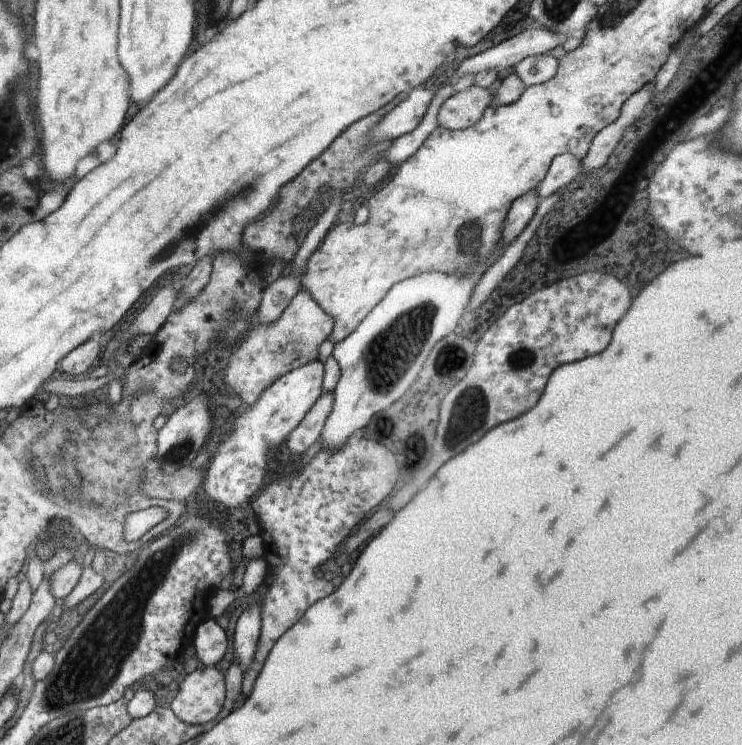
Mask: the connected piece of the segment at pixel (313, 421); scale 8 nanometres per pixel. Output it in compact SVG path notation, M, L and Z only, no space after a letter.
M322 392L315 400L314 406L308 410L300 421L300 424L290 432L286 442L292 454L304 454L321 436L326 418L332 412L334 402L333 392Z

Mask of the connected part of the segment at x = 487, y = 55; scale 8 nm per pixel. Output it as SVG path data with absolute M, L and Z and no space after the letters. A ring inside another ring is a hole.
M524 28L518 36L478 54L472 58L466 58L460 63L456 76L466 76L466 74L478 74L478 72L488 72L496 70L501 74L506 74L514 69L518 62L522 62L528 56L540 56L550 52L556 46L562 45L566 36L558 36L556 32L548 28L527 29Z

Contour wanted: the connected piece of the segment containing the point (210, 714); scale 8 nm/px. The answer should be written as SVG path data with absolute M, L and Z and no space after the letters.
M218 667L198 669L179 684L171 709L186 724L208 727L222 712L225 693L225 675Z

